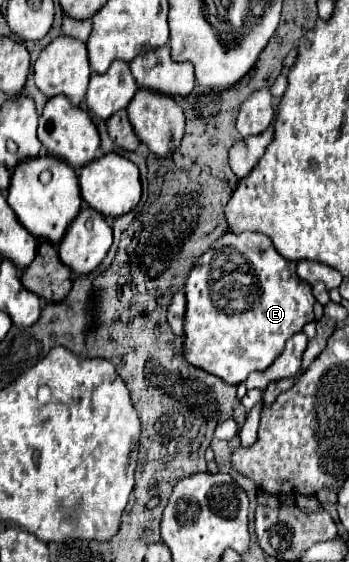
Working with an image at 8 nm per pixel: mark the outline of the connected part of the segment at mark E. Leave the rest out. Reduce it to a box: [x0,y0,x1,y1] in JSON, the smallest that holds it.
[186,233,314,385]

